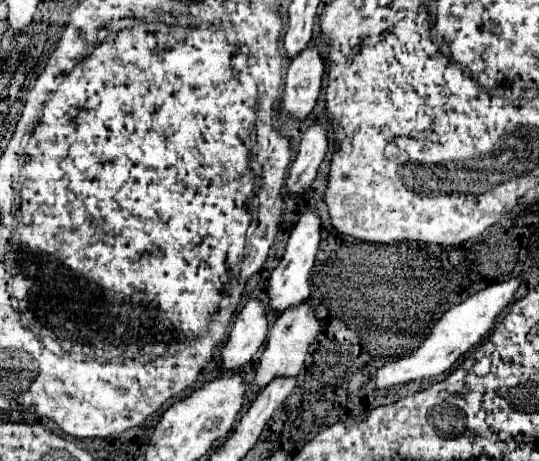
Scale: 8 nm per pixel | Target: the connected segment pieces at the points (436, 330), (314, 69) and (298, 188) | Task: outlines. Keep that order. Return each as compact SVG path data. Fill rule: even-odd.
M509 279L509 281L501 281L495 285L489 285L487 289L471 295L469 299L465 299L463 303L451 307L431 329L431 333L427 335L427 339L411 353L405 355L397 361L385 363L377 375L375 375L375 383L379 389L387 389L391 385L399 385L405 381L415 381L415 379L427 379L427 377L437 377L443 375L447 369L451 369L451 365L463 357L469 349L473 349L475 345L481 343L481 339L485 339L485 335L493 329L497 317L505 311L507 305L511 305L517 297L517 291L521 289L523 279Z
M305 47L295 59L291 59L281 101L283 115L305 119L311 113L321 91L323 71L325 61L317 47Z
M315 119L307 127L307 131L303 133L297 159L291 165L291 173L289 173L289 179L287 179L287 191L291 195L301 197L309 191L311 181L315 179L317 169L319 169L321 161L325 159L327 145L329 145L327 129L319 119Z

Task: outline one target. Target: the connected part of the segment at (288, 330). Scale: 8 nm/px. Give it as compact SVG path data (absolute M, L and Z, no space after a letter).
M307 297L303 303L299 303L299 307L289 307L285 313L281 313L269 331L267 345L263 349L259 363L257 363L257 377L253 381L255 393L259 393L273 377L279 377L279 375L297 377L303 369L303 363L305 363L305 357L309 353L311 343L321 333L321 329L323 329L323 321L317 317L317 311L315 311L311 297Z

